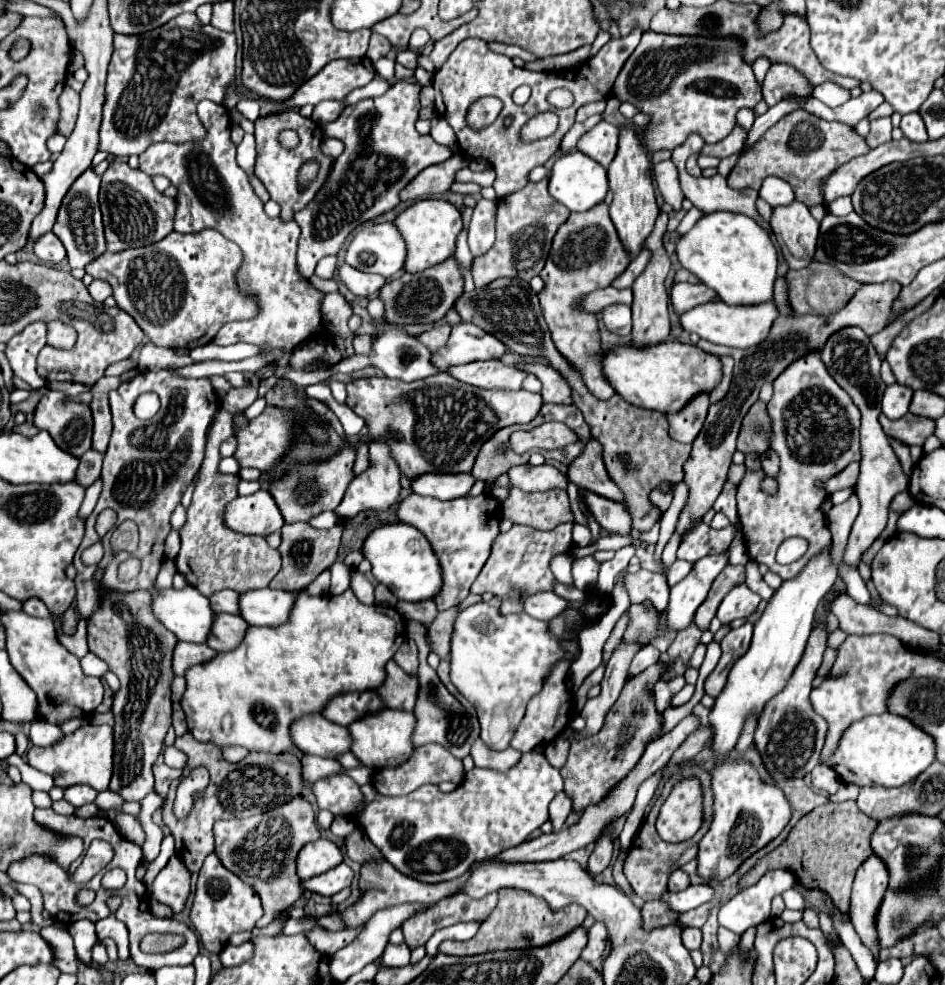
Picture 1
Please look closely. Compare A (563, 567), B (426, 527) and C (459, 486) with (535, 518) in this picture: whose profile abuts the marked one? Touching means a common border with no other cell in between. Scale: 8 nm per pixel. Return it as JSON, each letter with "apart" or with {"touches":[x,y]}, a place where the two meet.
{"A":"apart","B":{"touches":[501,509]},"C":"apart"}

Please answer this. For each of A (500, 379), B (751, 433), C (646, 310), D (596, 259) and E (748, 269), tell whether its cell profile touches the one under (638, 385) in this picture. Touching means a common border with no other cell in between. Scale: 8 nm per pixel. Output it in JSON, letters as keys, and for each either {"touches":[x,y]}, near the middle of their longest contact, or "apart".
{"A":"apart","B":"apart","C":{"touches":[647,346]},"D":{"touches":[604,374]},"E":"apart"}

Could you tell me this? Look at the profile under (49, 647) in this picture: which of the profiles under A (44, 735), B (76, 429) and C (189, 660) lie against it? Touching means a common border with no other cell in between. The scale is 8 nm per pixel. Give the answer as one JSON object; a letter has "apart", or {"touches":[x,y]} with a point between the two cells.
{"A":{"touches":[48,722]},"B":"apart","C":"apart"}

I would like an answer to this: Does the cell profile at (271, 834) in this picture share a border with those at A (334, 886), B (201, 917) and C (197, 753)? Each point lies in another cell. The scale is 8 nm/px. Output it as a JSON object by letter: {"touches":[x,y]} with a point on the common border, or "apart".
{"A":{"touches":[303,887]},"B":{"touches":[238,876]},"C":{"touches":[246,817]}}

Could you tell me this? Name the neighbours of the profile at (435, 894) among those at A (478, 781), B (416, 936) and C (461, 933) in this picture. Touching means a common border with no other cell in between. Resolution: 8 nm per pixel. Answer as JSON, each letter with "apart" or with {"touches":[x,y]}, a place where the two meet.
{"A":{"touches":[421,880]},"B":{"touches":[444,898]},"C":"apart"}

